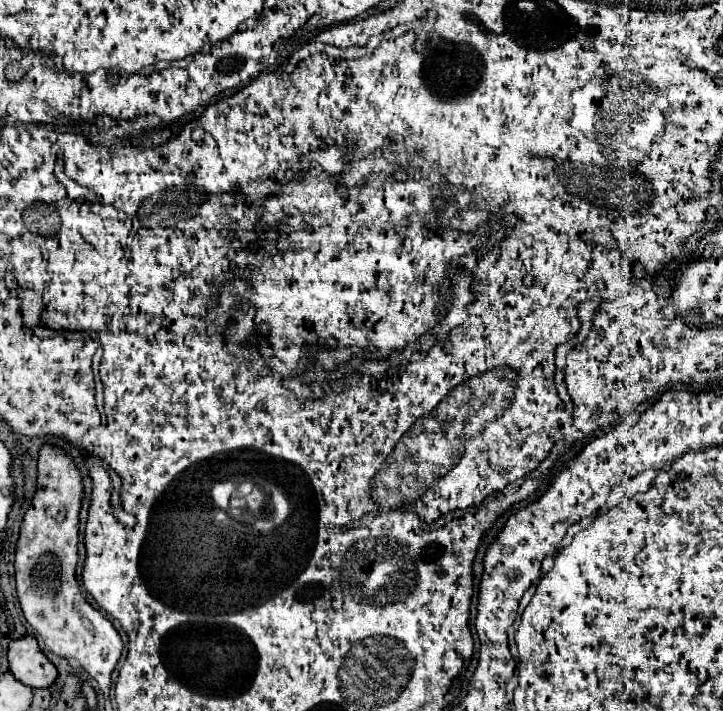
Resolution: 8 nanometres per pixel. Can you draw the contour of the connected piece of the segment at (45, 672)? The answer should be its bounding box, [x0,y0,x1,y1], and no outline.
[8,637,58,689]

